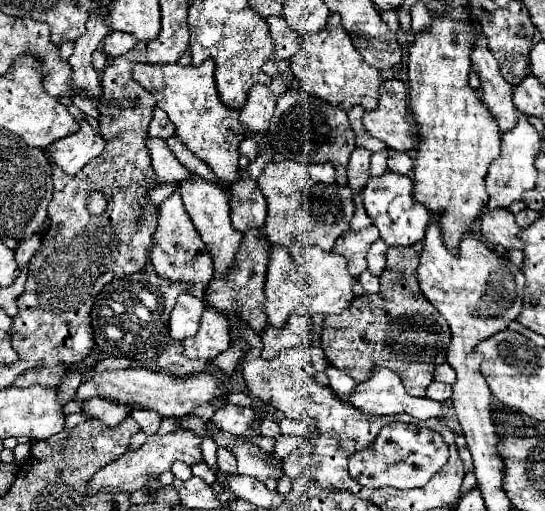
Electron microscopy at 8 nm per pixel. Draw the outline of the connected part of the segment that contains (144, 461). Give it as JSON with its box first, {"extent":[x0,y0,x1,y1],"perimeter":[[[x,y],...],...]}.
{"extent":[89,430,203,494],"perimeter":[[[175,430],[171,434],[153,434],[147,438],[147,442],[137,450],[137,452],[125,452],[119,460],[115,460],[113,464],[105,466],[103,470],[99,470],[93,480],[89,482],[89,492],[95,494],[101,488],[109,488],[111,492],[133,492],[133,490],[141,490],[149,480],[159,478],[163,472],[169,472],[173,462],[185,462],[189,466],[203,462],[203,454],[201,454],[201,436],[189,432],[189,430]]]}

